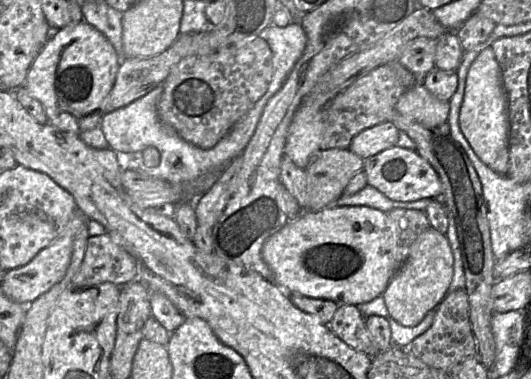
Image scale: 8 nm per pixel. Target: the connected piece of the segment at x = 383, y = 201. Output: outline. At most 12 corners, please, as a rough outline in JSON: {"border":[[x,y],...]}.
{"border":[[366,185],[344,195],[337,206],[367,206],[385,213],[393,209],[425,211],[432,199],[393,201]]}

